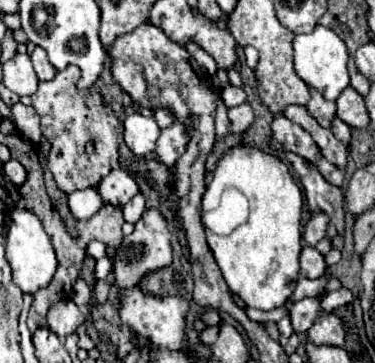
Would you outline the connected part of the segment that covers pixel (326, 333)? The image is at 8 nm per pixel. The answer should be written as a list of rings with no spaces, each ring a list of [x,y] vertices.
[[[319,315],[315,325],[309,329],[309,341],[313,345],[333,345],[333,347],[345,347],[345,331],[343,323],[335,315]]]

